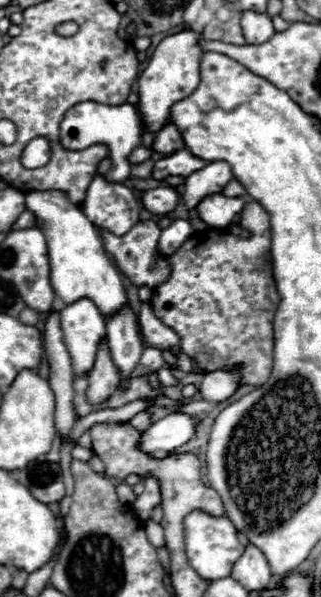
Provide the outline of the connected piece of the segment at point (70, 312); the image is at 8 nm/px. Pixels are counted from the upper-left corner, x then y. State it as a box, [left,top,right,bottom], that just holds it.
[59,298,105,376]

